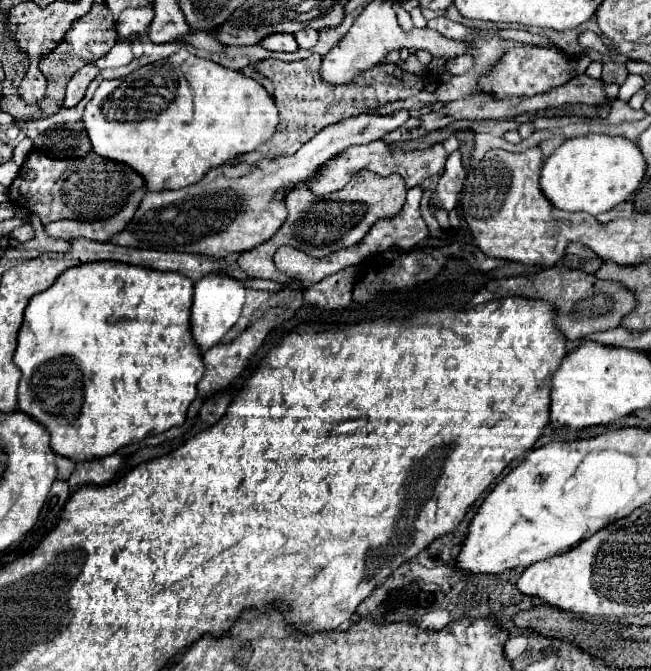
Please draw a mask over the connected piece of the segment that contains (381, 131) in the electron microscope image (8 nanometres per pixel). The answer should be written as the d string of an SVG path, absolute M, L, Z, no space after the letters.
M400 109L392 115L362 113L352 119L344 119L344 123L328 125L290 157L266 157L256 165L220 165L210 169L198 183L192 183L184 189L148 191L134 219L112 239L112 243L138 249L200 253L214 257L226 257L234 251L254 249L256 245L268 241L288 217L284 199L294 185L318 175L320 167L328 163L328 159L340 155L340 151L346 151L352 145L376 141L398 129L408 117L410 113L406 109Z

